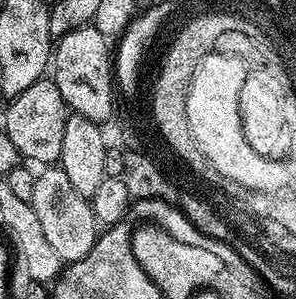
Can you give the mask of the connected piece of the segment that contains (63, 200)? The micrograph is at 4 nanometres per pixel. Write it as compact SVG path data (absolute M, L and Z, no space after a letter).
M61 165L43 166L35 174L30 204L40 221L44 238L48 240L48 245L52 245L56 257L60 257L63 264L75 263L80 261L80 257L88 255L88 249L92 249L98 240L100 228L90 208L89 198L76 193L72 181L68 181L68 173L64 173Z

